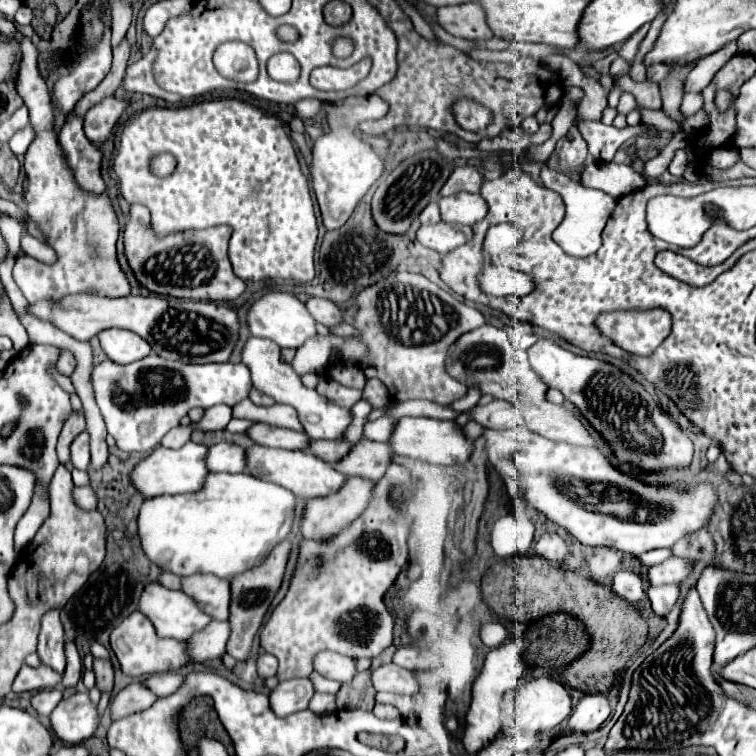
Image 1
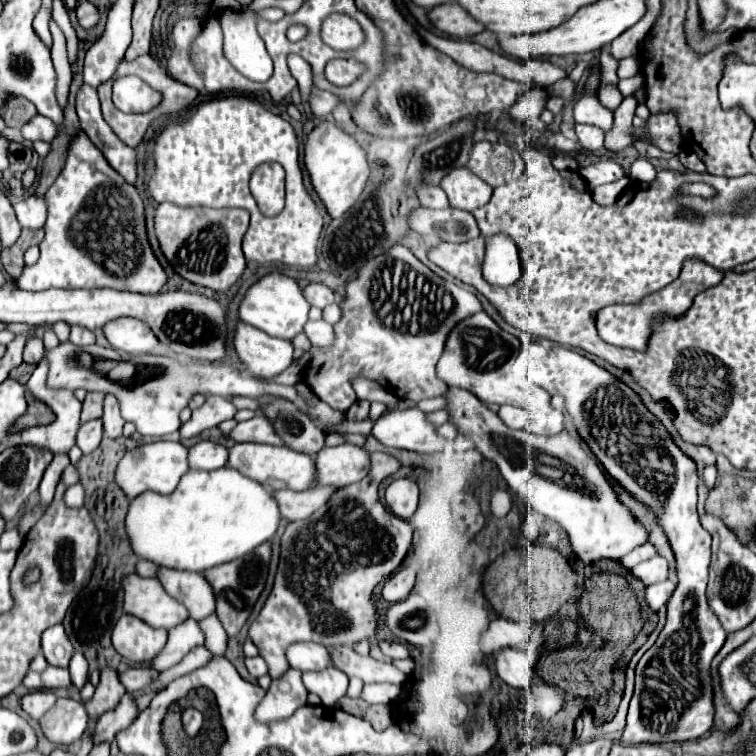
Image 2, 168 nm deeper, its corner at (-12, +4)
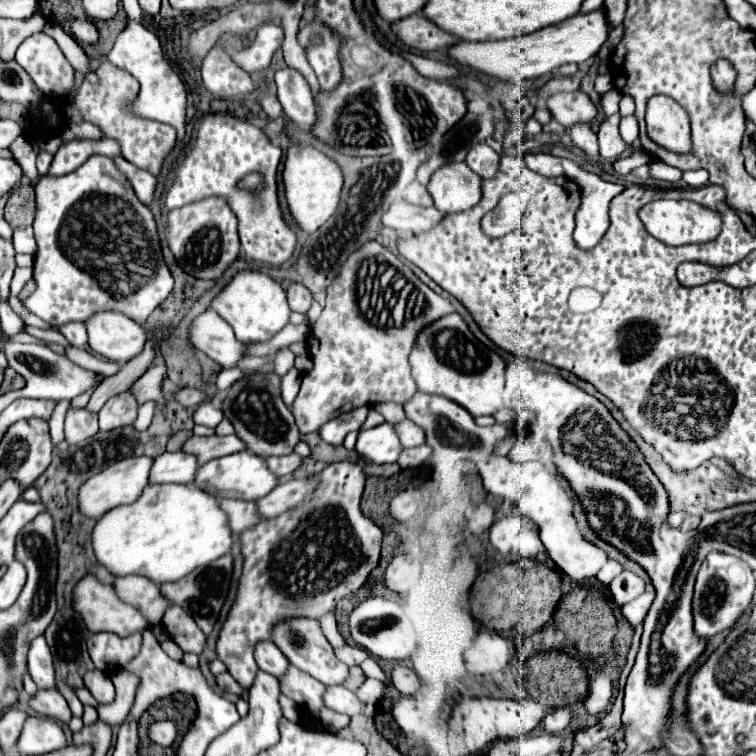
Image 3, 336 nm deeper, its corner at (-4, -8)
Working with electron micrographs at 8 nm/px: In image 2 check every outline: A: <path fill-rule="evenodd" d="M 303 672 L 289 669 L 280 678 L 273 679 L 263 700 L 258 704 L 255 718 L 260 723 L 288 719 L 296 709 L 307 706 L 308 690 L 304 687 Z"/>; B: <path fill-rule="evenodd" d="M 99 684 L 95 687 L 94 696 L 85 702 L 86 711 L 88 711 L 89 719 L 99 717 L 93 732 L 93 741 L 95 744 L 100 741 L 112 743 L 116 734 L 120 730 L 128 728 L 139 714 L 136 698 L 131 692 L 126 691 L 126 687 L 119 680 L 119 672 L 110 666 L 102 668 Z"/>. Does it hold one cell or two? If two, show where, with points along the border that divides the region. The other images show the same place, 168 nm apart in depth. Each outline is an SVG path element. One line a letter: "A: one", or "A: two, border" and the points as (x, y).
A: one
B: two, border (127, 691), (112, 709), (105, 711), (99, 717)

